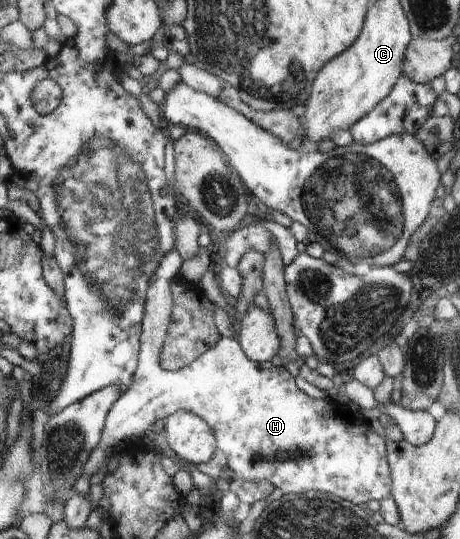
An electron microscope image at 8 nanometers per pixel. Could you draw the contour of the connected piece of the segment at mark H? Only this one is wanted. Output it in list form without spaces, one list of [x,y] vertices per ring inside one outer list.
[[[172,249],[170,253],[164,255],[160,265],[154,271],[152,281],[149,282],[148,294],[146,295],[148,301],[145,302],[145,317],[142,322],[140,359],[137,362],[137,371],[135,378],[133,379],[133,385],[129,387],[129,390],[126,391],[126,393],[122,393],[121,397],[117,399],[116,405],[109,410],[109,415],[106,418],[105,431],[102,434],[102,441],[98,442],[97,449],[94,450],[94,453],[90,455],[89,461],[86,462],[86,471],[82,471],[83,475],[90,475],[90,477],[92,477],[95,473],[98,473],[98,469],[106,463],[108,455],[120,445],[121,441],[144,437],[144,433],[146,433],[146,430],[150,425],[163,422],[166,418],[179,410],[193,412],[195,415],[201,416],[201,418],[209,424],[209,427],[212,428],[217,435],[218,449],[226,456],[227,469],[230,469],[232,473],[236,473],[236,477],[240,477],[244,480],[256,479],[256,481],[268,481],[268,483],[274,485],[274,488],[278,487],[284,494],[300,495],[309,492],[326,493],[328,495],[336,495],[349,501],[350,504],[358,505],[362,505],[362,503],[367,504],[369,501],[374,501],[374,499],[380,501],[380,499],[390,496],[392,494],[392,471],[388,461],[388,444],[366,421],[364,421],[362,417],[359,416],[357,409],[354,406],[344,405],[338,401],[335,402],[334,399],[326,401],[308,396],[302,390],[298,389],[298,386],[295,384],[295,375],[288,372],[288,369],[284,366],[274,366],[272,362],[256,363],[246,355],[237,339],[221,337],[220,341],[212,350],[208,350],[202,354],[201,357],[197,359],[196,363],[187,369],[180,371],[166,371],[165,368],[161,366],[162,346],[165,345],[166,334],[168,333],[168,327],[172,318],[172,287],[174,279],[179,277],[183,263],[184,260],[181,258],[181,255],[178,255],[178,252],[175,249]]]

